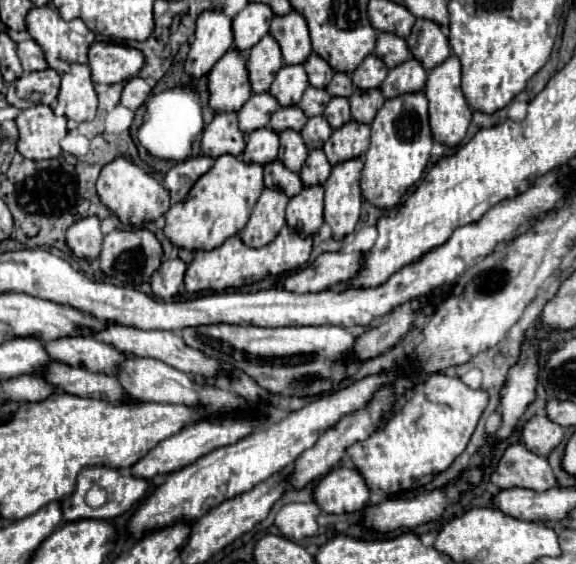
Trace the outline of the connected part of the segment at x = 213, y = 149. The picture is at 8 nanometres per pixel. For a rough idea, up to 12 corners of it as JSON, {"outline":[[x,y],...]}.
{"outline":[[217,112],[203,130],[201,148],[217,158],[239,156],[245,134],[235,112]]}

